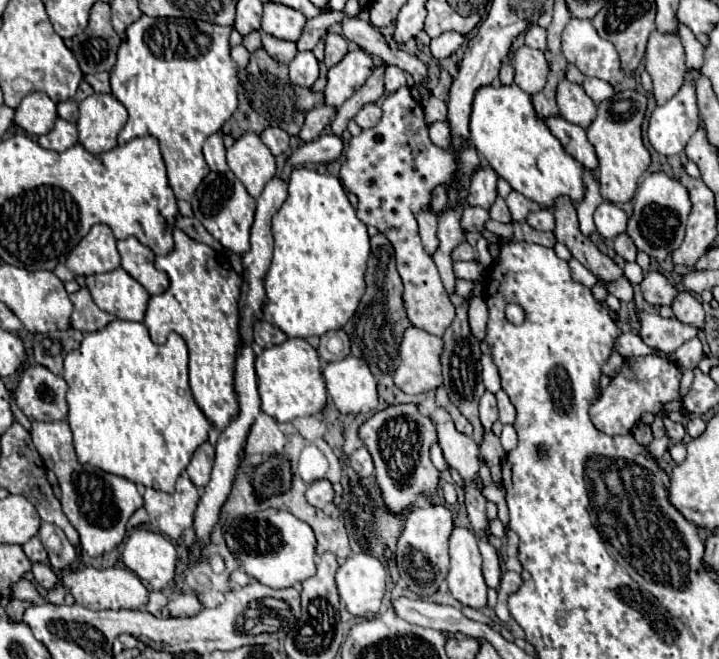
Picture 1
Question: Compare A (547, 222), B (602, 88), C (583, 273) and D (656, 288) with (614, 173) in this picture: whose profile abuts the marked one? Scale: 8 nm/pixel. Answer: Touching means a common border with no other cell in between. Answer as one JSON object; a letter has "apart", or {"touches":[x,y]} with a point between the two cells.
{"A":"apart","B":{"touches":[606,99]},"C":"apart","D":"apart"}

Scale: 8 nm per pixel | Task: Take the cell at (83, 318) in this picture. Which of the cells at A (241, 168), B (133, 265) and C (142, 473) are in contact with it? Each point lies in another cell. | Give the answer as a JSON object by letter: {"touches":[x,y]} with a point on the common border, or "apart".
{"A":"apart","B":"apart","C":{"touches":[101,328]}}

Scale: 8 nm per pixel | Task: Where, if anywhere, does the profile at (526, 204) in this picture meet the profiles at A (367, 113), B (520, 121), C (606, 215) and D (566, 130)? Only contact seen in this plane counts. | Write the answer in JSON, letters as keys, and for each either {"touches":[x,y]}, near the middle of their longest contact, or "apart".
{"A":"apart","B":{"touches":[529,198]},"C":"apart","D":"apart"}

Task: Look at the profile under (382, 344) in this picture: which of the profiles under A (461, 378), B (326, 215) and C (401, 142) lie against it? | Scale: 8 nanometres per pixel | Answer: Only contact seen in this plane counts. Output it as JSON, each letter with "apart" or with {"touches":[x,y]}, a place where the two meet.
{"A":"apart","B":{"touches":[364,282]},"C":{"touches":[399,275]}}

